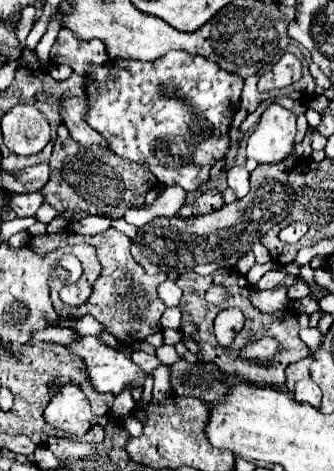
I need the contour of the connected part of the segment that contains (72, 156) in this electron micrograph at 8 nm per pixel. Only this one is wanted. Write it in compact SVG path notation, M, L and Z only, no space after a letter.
M64 125L58 127L58 137L54 141L54 151L48 165L50 179L40 189L40 193L44 201L58 213L82 211L86 215L118 219L126 209L144 205L144 195L158 183L146 165L124 161L122 157L116 157L108 147L76 145Z

